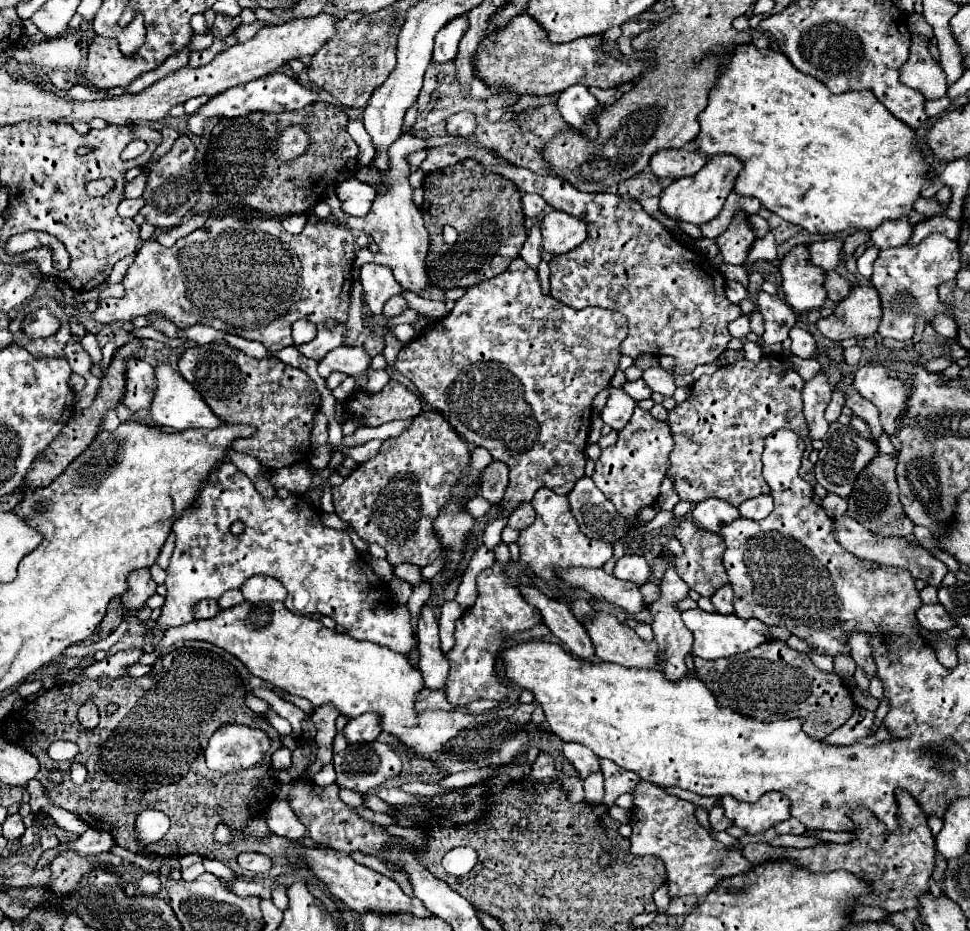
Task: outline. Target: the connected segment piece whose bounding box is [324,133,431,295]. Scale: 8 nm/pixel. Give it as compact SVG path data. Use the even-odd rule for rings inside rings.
M403 133L391 147L389 147L389 159L391 159L391 169L383 171L383 179L387 181L387 191L379 193L373 201L373 207L367 215L363 217L349 217L342 210L341 202L336 197L333 187L328 187L325 192L324 201L330 206L332 214L345 223L349 229L357 231L357 233L365 233L371 235L373 241L379 245L379 253L369 257L373 263L383 263L389 265L393 269L395 279L399 281L399 285L405 291L413 291L417 295L421 295L425 289L431 287L431 281L427 277L425 271L425 257L429 253L429 233L423 225L423 215L421 211L415 207L413 203L413 187L409 185L409 163L407 163L407 155L421 151L425 145L425 141L411 135L411 133Z

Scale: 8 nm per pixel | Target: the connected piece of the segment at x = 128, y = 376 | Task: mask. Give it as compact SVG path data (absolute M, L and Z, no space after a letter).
M127 359L127 367L125 367L125 393L121 403L129 409L129 411L141 411L141 409L149 409L149 399L153 397L153 367L145 361L139 359Z

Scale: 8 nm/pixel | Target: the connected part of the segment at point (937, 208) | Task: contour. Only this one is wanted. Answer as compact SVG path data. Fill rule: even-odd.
M919 197L919 199L915 201L915 205L913 205L913 209L915 209L917 213L925 215L925 219L945 213L945 209L947 209L947 207L949 207L949 203L939 203L939 201L935 201L933 197L929 197L929 199Z

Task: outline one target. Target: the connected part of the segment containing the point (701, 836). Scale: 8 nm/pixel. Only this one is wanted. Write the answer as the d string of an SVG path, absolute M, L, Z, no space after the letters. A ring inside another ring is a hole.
M641 781L633 787L633 807L629 811L629 825L633 827L631 853L637 857L655 855L667 867L667 887L671 897L683 895L707 895L713 891L723 877L747 873L751 863L735 847L725 847L723 843L711 839L711 835L699 825L695 811L697 807L689 801L683 801L675 795L669 795L665 789Z

